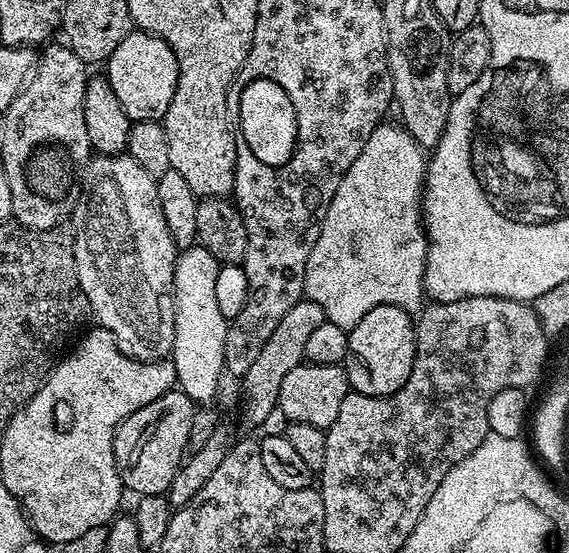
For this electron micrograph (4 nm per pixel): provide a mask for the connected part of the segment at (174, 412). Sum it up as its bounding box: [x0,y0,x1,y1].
[114,388,194,495]

